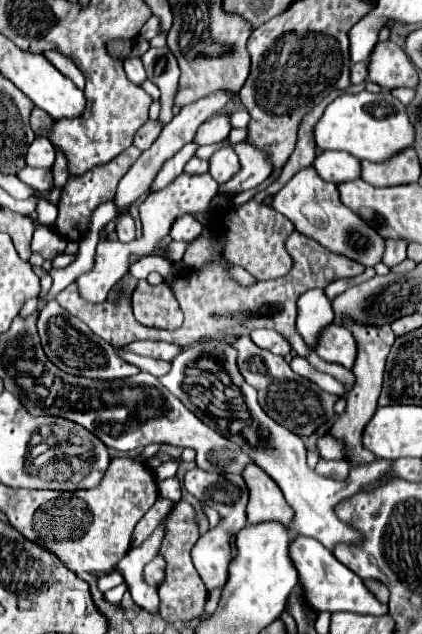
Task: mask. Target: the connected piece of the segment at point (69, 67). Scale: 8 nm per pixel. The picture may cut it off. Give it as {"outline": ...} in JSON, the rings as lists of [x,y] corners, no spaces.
{"outline":[[[47,51],[45,53],[45,57],[65,75],[65,77],[69,77],[79,89],[83,89],[83,85],[85,85],[85,79],[83,79],[83,73],[69,61],[69,57],[65,57],[65,55],[61,55],[59,51]]]}

